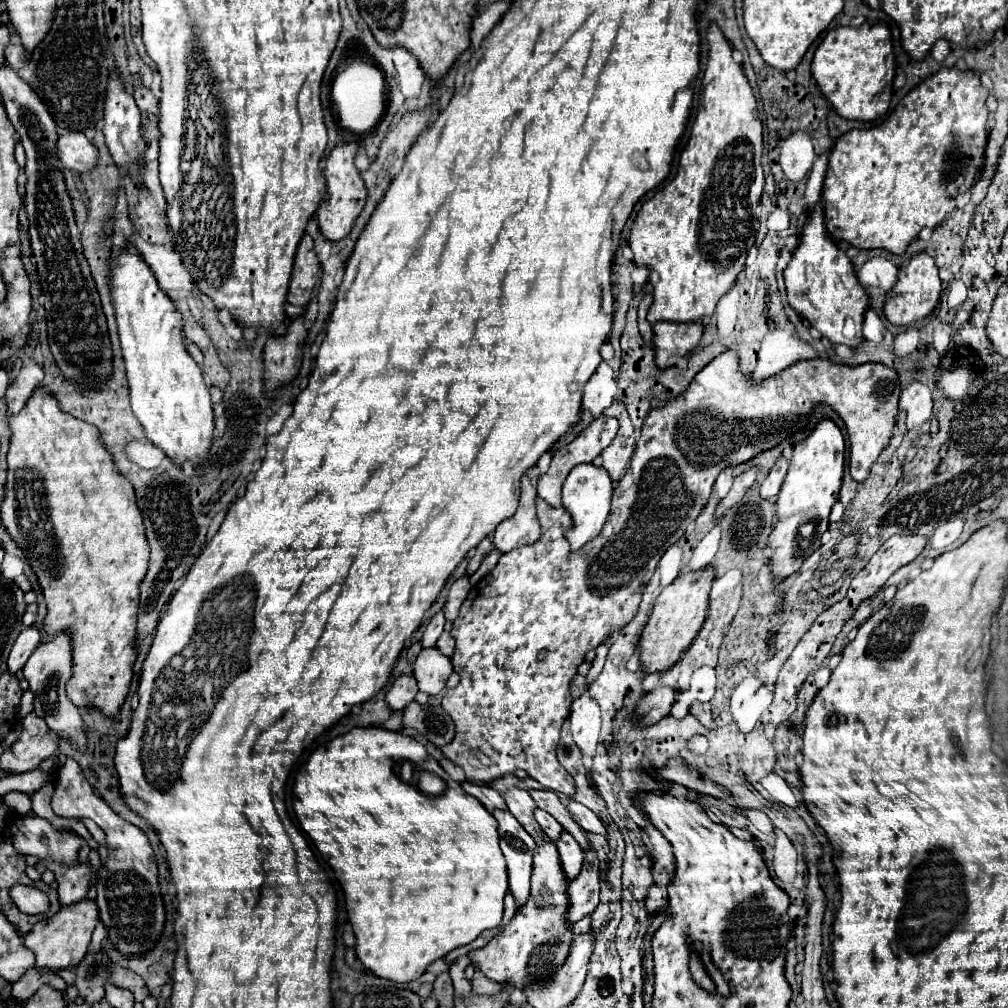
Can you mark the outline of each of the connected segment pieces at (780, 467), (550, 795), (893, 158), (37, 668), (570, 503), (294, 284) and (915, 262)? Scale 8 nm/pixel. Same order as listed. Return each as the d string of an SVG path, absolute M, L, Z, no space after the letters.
M782 455L774 467L770 469L770 473L762 479L762 487L760 487L760 495L764 499L774 499L778 493L780 493L780 487L784 483L784 477L786 477L786 471L788 471L788 459Z
M530 789L530 795L532 795L532 799L536 801L536 805L538 805L540 809L548 811L570 835L574 835L574 839L580 843L582 849L588 847L588 839L584 837L584 831L582 831L580 825L572 819L572 815L568 815L566 805L558 799L558 795L556 795L554 791L548 791L548 789L544 789L544 791Z
M944 67L918 83L882 123L844 133L830 153L822 187L824 223L830 237L844 239L860 249L880 247L902 255L922 227L940 225L952 213L954 199L970 191L978 171L984 169L988 143L986 99L988 89L980 83L976 71Z
M62 631L58 635L54 635L48 643L42 643L32 657L28 659L28 663L24 665L24 677L30 683L30 689L34 691L34 713L38 717L42 717L48 727L58 733L60 737L68 737L72 743L76 743L80 749L86 747L86 733L82 727L82 715L80 709L76 705L70 703L70 699L66 697L64 685L66 681L72 677L72 633L70 631Z
M592 463L576 465L566 477L566 483L562 489L562 505L572 515L572 521L574 521L574 533L566 535L574 551L578 551L584 543L600 535L610 513L610 495L612 495L612 479L604 467L596 467Z
M304 233L300 245L298 245L298 257L294 259L294 269L292 269L292 277L290 277L290 289L288 289L288 301L292 305L300 305L306 309L314 283L316 283L316 275L320 269L320 263L312 251L312 237L308 233Z
M918 253L908 261L908 265L900 267L898 283L888 291L888 297L884 303L884 315L892 325L916 323L934 311L940 299L940 291L942 291L942 281L938 277L938 267L934 259L928 253Z

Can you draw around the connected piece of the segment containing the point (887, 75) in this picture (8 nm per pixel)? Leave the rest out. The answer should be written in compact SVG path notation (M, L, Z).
M864 23L860 27L836 27L828 31L814 53L812 75L822 95L832 103L840 117L856 121L874 121L882 117L890 107L896 75L888 25Z

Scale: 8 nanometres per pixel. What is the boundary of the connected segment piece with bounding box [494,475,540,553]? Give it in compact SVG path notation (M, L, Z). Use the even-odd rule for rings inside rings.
M524 475L522 481L520 481L520 503L518 503L518 509L516 513L508 519L508 521L502 521L500 527L496 527L494 531L494 545L498 551L512 551L516 547L522 547L522 545L530 545L530 543L536 543L540 539L540 523L538 523L538 517L536 517L536 487L532 485L530 477Z

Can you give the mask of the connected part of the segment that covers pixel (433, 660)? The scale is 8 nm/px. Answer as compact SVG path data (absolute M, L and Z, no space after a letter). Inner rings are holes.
M436 647L422 649L412 665L412 671L420 691L428 695L438 695L446 687L448 677L454 673L450 657L442 655Z

